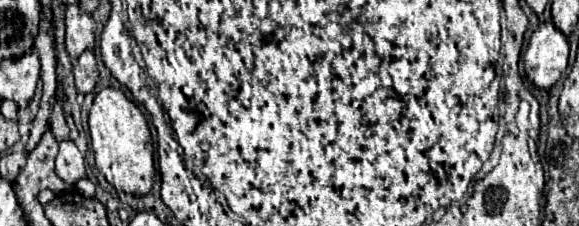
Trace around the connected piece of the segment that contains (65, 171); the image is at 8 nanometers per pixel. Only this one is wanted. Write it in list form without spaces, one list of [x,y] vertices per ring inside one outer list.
[[[60,142],[60,152],[56,156],[56,174],[66,184],[76,184],[78,180],[86,178],[84,156],[74,146],[74,142]]]

